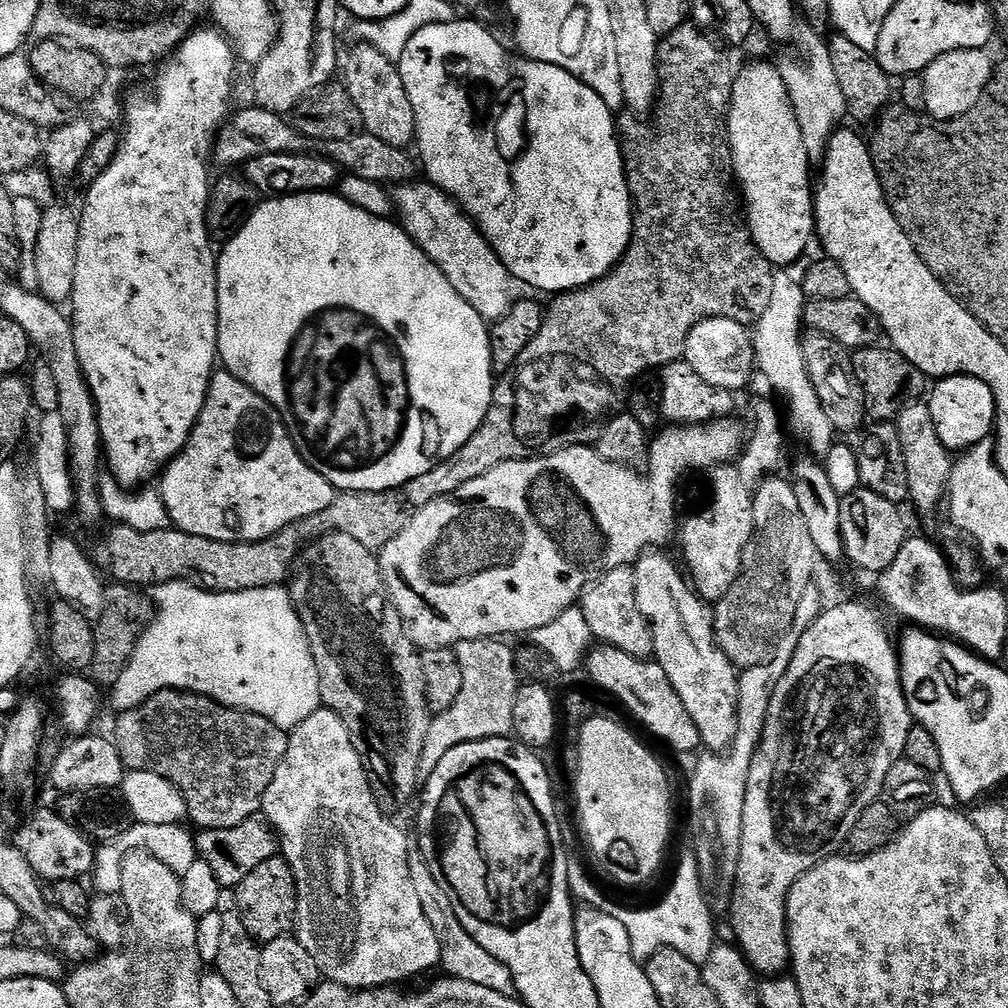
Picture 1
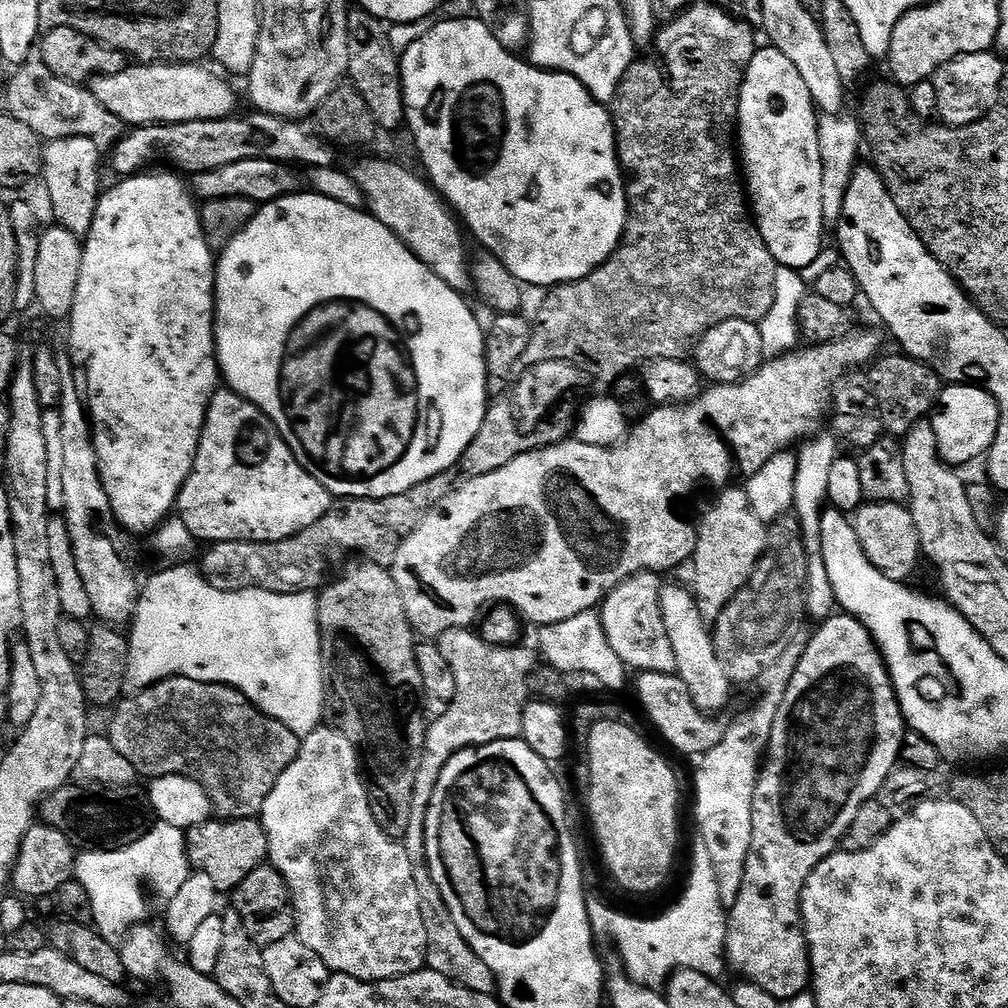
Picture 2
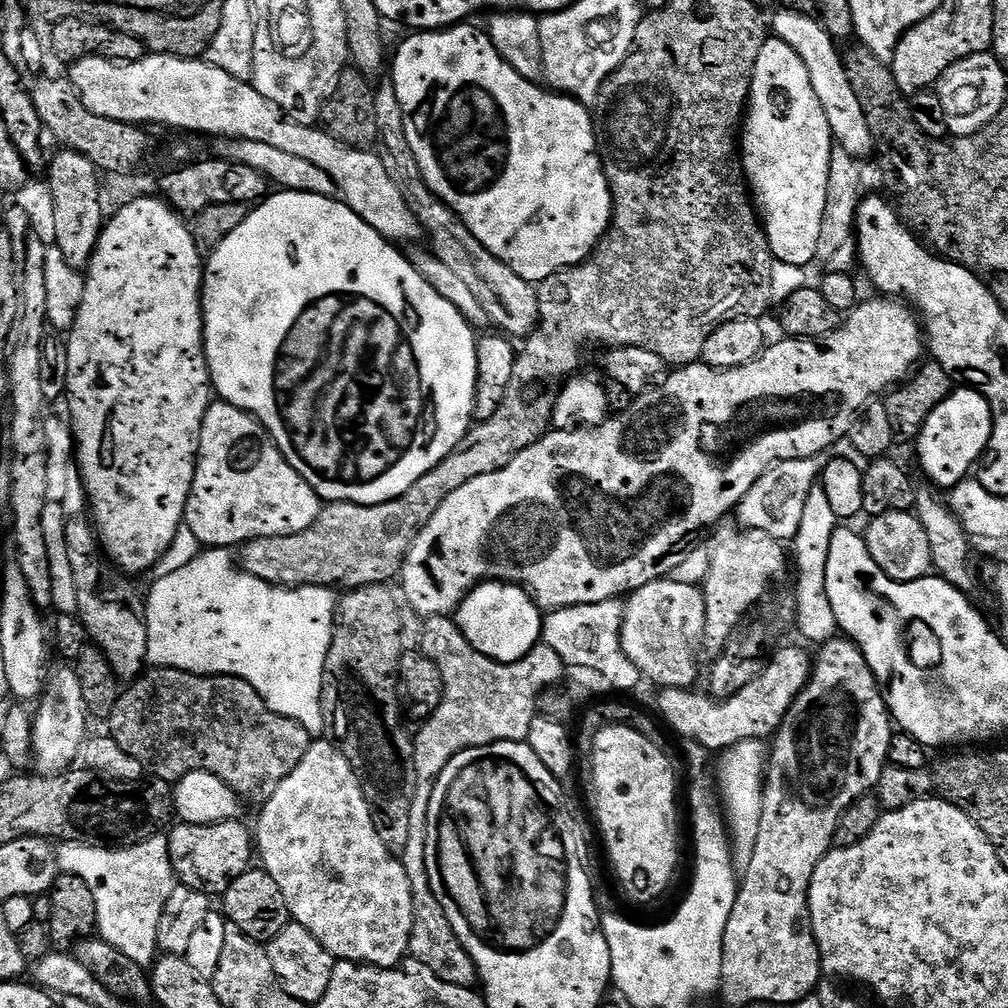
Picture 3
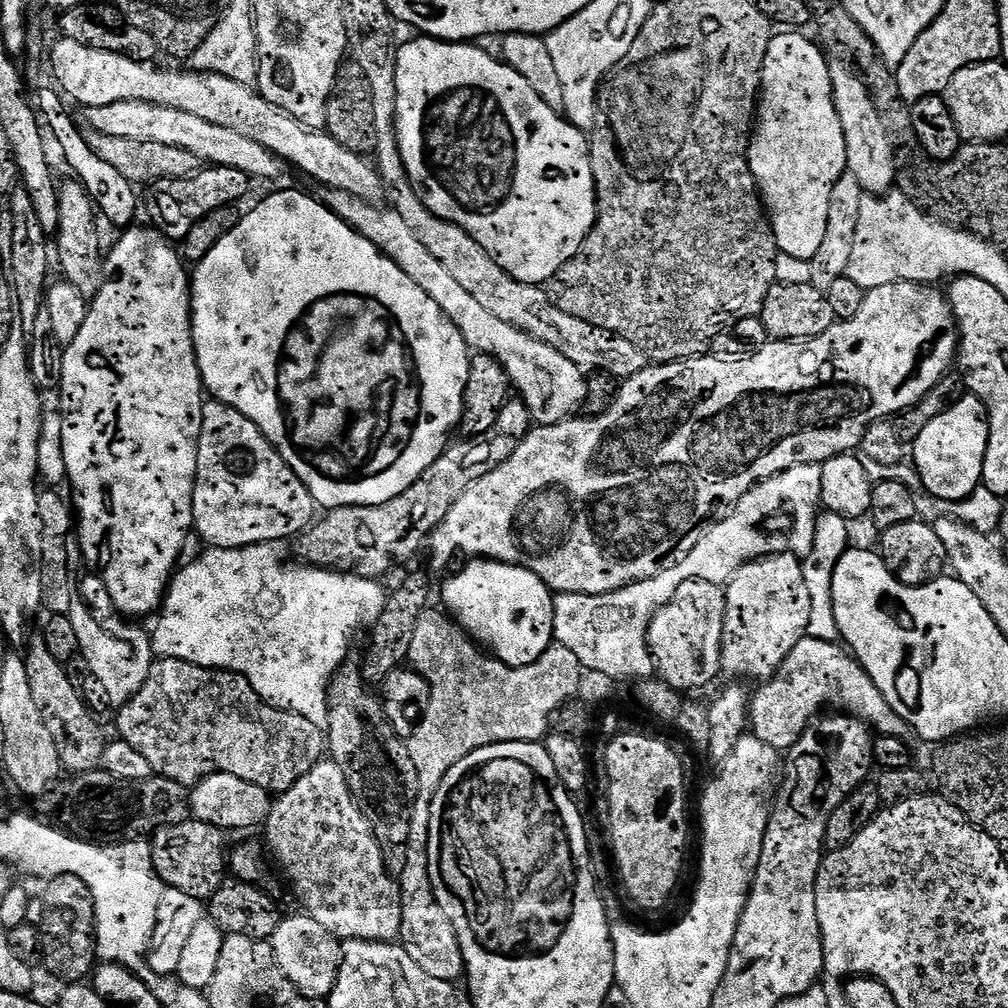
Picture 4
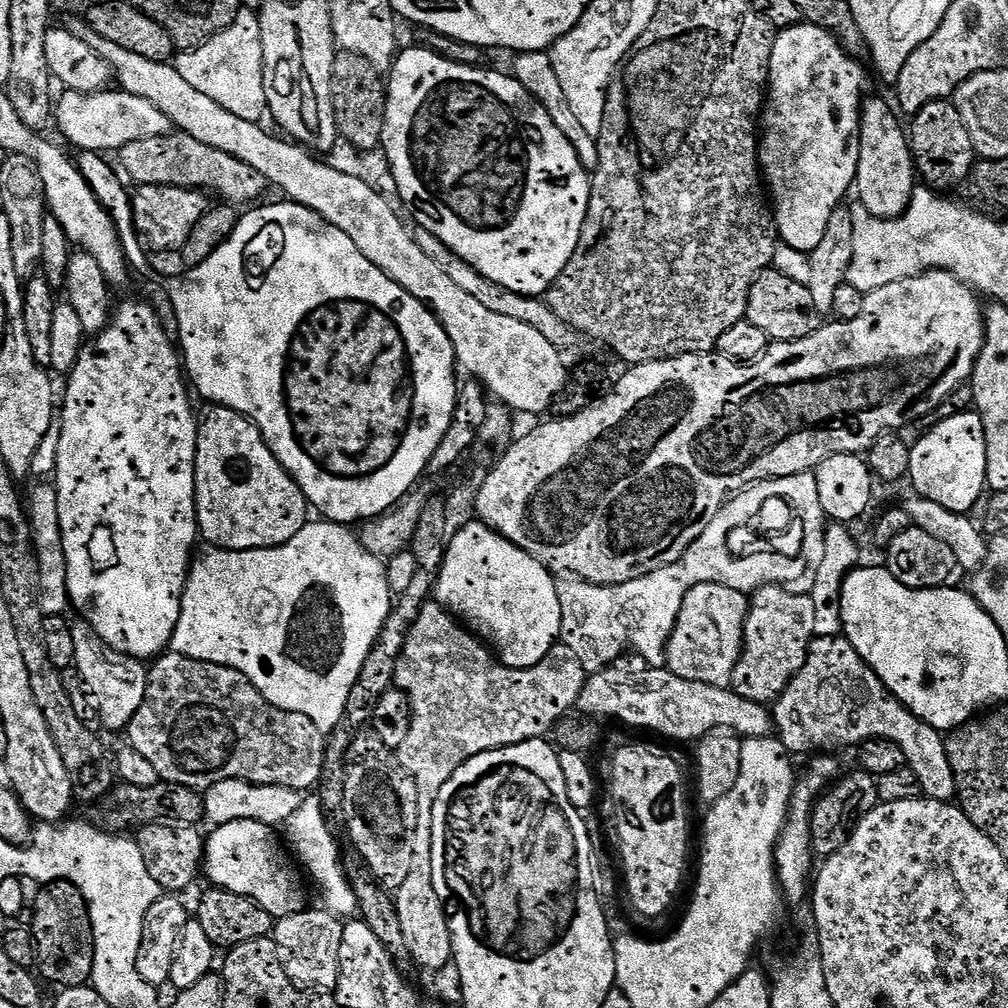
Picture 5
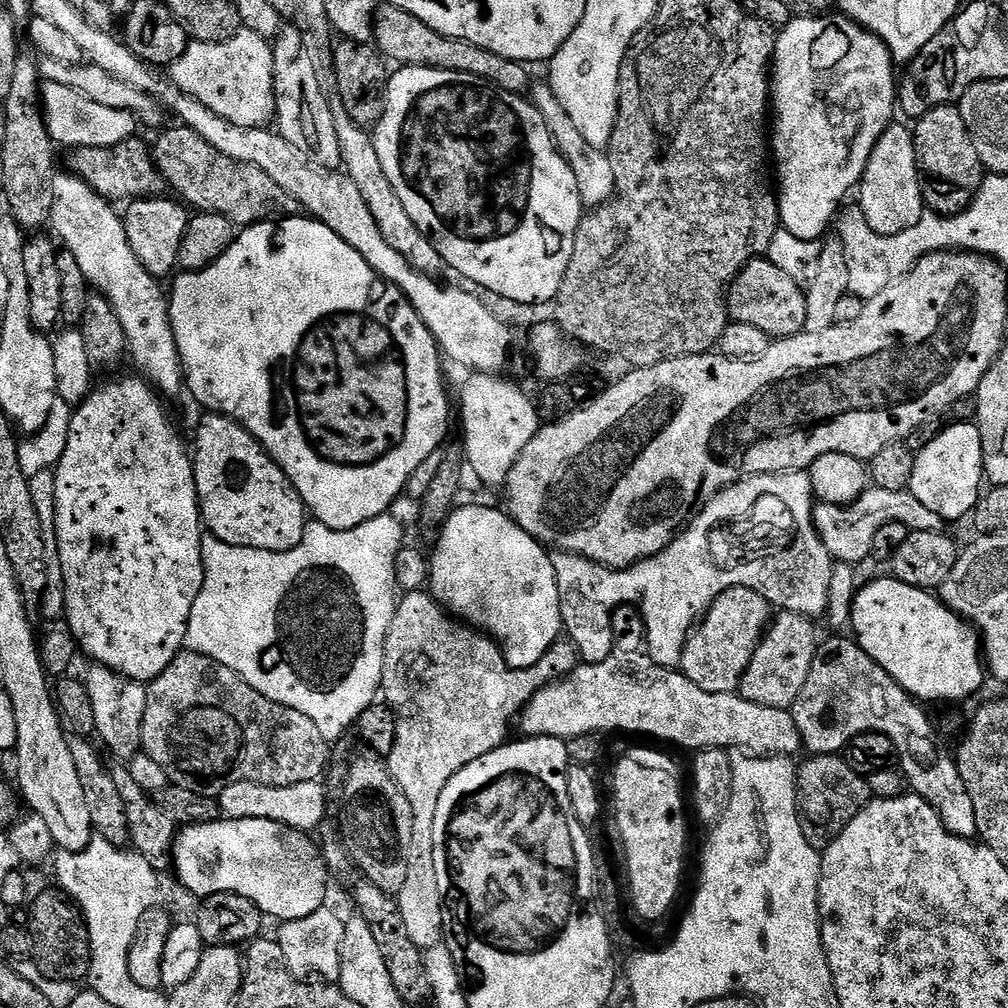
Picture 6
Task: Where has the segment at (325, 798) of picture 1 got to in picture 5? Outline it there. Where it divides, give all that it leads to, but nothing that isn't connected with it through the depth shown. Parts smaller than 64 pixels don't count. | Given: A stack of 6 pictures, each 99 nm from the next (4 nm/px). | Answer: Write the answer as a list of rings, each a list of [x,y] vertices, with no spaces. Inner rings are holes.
[[[301,799],[299,810],[288,819],[286,825],[288,840],[286,836],[286,844],[294,853],[299,867],[307,875],[308,872],[312,875],[312,880],[316,883],[321,898],[324,899],[323,907],[337,918],[352,918],[358,912],[356,895],[352,889],[349,873],[346,868],[344,872],[344,864],[340,861],[340,844],[336,841],[336,836],[332,833],[332,828],[328,825],[328,820],[324,815],[326,815],[326,809],[319,799]]]

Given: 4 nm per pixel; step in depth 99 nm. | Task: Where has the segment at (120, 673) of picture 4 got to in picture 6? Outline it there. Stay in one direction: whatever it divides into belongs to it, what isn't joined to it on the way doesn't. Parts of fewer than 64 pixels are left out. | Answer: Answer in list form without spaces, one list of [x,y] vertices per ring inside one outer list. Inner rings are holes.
[[[92,666],[86,677],[90,700],[93,702],[94,722],[99,743],[116,755],[116,758],[131,758],[141,751],[142,726],[146,714],[148,689],[141,681],[131,680],[109,668]]]

